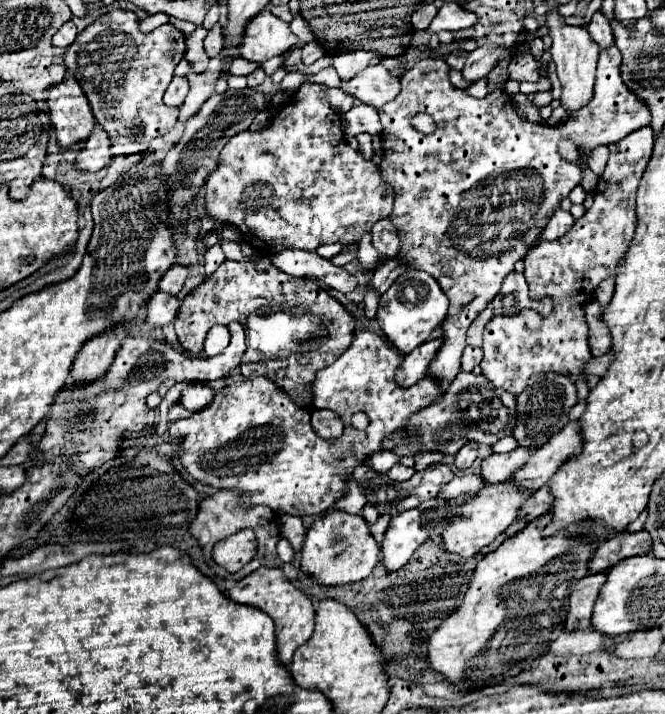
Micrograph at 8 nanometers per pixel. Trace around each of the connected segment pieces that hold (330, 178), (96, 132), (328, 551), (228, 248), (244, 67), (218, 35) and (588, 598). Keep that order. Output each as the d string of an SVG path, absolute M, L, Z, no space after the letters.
M304 81L297 93L293 93L277 111L275 117L269 121L267 127L257 129L257 131L241 131L239 135L233 135L233 139L229 139L229 143L223 147L221 155L219 155L219 163L217 169L207 177L205 183L205 201L207 201L207 211L213 219L219 219L223 223L231 223L235 225L243 239L261 255L275 255L283 249L303 249L303 251L315 251L319 245L327 245L327 243L343 243L343 247L347 247L349 243L357 243L361 239L361 235L365 231L369 231L373 227L373 223L377 223L379 219L385 219L393 207L393 191L389 191L389 187L385 187L381 175L379 175L379 167L373 161L367 161L359 151L351 149L345 141L343 135L343 125L341 125L341 115L335 113L325 97L326 86L315 82Z
M99 125L93 129L93 135L85 141L75 165L85 171L99 171L111 161L111 139L105 129Z
M331 509L309 525L301 549L301 569L313 575L319 585L353 583L371 575L373 567L379 563L379 553L379 545L361 515Z
M219 237L219 245L221 245L221 249L223 249L223 253L225 253L227 259L235 259L235 261L243 261L243 259L245 259L245 257L241 255L241 247L239 247L239 243Z
M237 57L237 59L233 59L231 61L231 65L229 65L229 73L231 75L249 75L253 69L257 69L259 65L257 63L251 63L251 61L247 61L247 59L243 59L243 57Z
M215 25L205 37L205 51L209 57L215 57L221 49L223 49L223 33L221 33L221 27Z
M607 571L591 573L591 575L585 575L577 583L577 587L573 589L573 593L569 597L569 613L567 613L567 619L565 619L567 631L585 629L589 625L593 603L597 599L601 587L605 585L605 577L607 577Z

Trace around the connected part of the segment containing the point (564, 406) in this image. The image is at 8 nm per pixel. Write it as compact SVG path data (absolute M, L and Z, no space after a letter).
M541 373L529 379L525 391L517 397L517 427L513 431L513 437L519 441L521 447L537 449L545 445L565 423L569 423L569 411L577 403L577 387L575 383L557 373Z

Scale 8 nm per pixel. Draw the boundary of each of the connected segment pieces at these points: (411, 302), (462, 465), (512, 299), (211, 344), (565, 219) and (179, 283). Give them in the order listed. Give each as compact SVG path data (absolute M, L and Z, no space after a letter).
M409 269L403 273L383 295L377 309L377 321L383 329L383 335L403 353L413 351L417 345L425 343L429 335L443 323L449 309L449 299L443 295L439 283L425 271Z
M467 441L455 455L455 467L457 469L467 469L475 461L475 457L477 457L477 443L475 441Z
M511 271L505 281L501 291L495 295L493 299L493 307L495 307L495 315L515 315L519 313L525 305L529 307L531 299L527 295L527 281L521 273Z
M213 325L205 339L205 355L215 357L229 345L229 329L225 325Z
M557 209L557 211L553 213L553 217L549 219L547 227L543 229L541 237L547 239L547 241L555 241L555 239L563 237L563 235L573 227L573 223L575 223L575 219L573 219L573 215L571 215L569 211Z
M173 265L173 267L165 273L165 277L161 279L159 289L165 291L165 293L169 293L169 295L177 295L177 293L181 291L181 287L183 287L189 271L191 271L191 267L187 267L187 265Z

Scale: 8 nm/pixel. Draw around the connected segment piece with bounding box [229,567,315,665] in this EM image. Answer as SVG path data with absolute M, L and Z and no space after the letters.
M259 567L245 579L237 581L235 587L229 591L229 597L237 603L263 609L263 611L267 611L267 615L271 615L271 619L275 621L275 627L277 627L277 641L279 641L277 649L279 649L279 661L283 665L289 665L295 649L301 647L313 635L313 625L315 625L313 601L301 589L297 589L283 575L283 571L279 567Z

